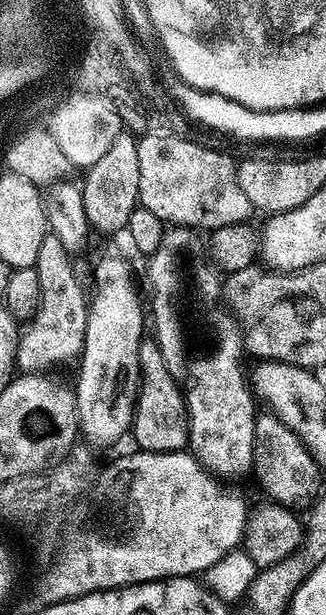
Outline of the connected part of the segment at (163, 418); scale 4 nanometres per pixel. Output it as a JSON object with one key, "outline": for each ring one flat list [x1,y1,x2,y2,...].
{"outline":[[148,337,141,339,138,352,138,390,132,413,131,438,136,438,135,446,141,451,182,451,188,447,188,411,184,408,184,395,180,386,170,377,166,369,166,361,162,361,162,353,158,345]]}

